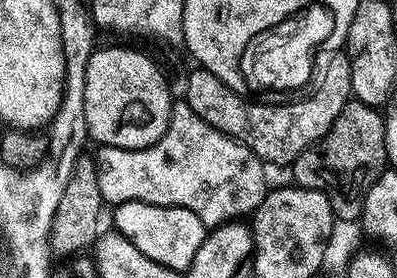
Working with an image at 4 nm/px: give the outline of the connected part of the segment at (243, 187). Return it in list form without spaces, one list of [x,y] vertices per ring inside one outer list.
[[[183,99],[172,100],[169,127],[156,145],[144,149],[100,145],[93,156],[97,187],[101,187],[108,206],[126,201],[176,205],[193,211],[208,227],[246,218],[254,213],[269,191],[268,170],[257,154],[217,131],[217,127],[209,127]]]

